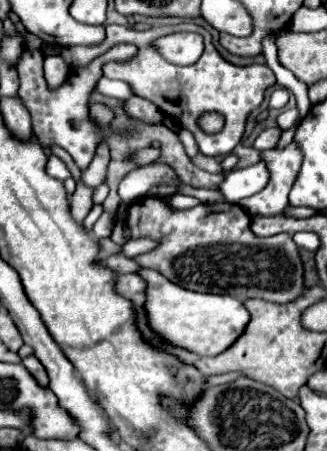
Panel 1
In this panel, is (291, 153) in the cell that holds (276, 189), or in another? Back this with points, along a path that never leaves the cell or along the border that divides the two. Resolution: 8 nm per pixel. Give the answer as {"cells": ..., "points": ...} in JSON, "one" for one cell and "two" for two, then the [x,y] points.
{"cells":"one","points":[[282,168]]}

